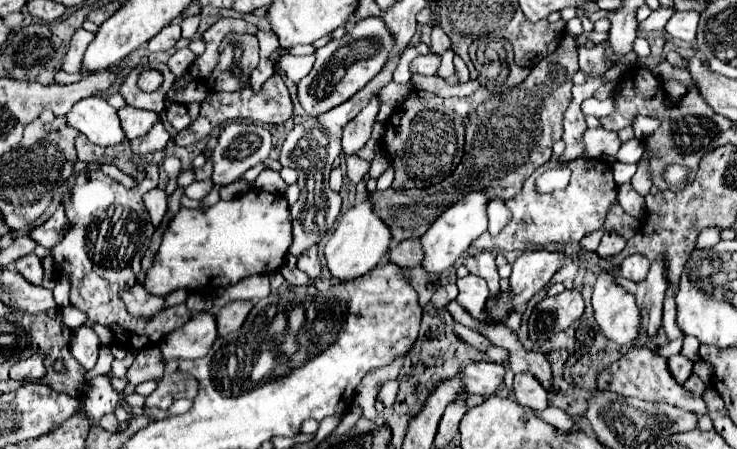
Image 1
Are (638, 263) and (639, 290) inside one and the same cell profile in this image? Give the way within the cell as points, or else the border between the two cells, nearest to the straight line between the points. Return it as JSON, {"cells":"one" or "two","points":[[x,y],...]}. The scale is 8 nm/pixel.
{"cells":"two","points":[[615,275],[619,275],[623,278],[632,280],[634,283],[639,283],[645,281],[645,278],[647,278],[647,274],[649,273],[651,264]]}

